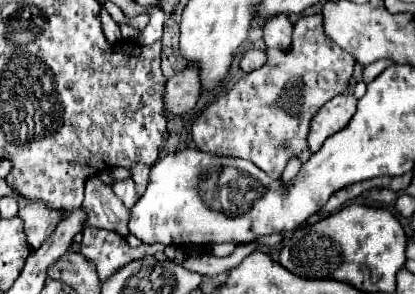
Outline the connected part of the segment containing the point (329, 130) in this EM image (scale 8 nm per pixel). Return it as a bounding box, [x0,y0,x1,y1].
[307,95,357,153]

